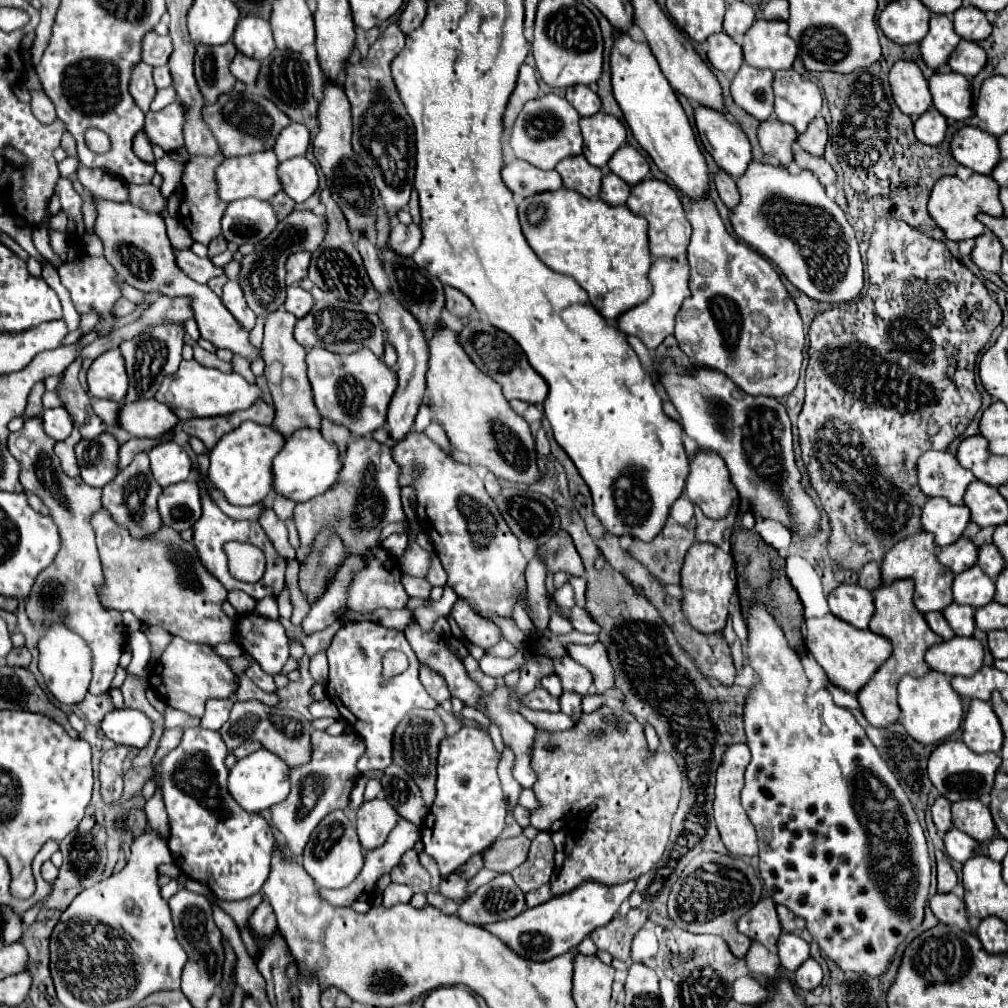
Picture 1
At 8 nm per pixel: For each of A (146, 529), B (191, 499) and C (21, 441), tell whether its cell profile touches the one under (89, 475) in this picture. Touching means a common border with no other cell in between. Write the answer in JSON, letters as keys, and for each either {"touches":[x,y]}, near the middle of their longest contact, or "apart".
{"A":{"touches":[111,479]},"B":"apart","C":{"touches":[89,483]}}

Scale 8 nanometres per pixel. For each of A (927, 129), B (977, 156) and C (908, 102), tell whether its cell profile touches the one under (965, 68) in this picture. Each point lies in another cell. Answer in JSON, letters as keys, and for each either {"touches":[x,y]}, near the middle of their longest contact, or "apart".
{"A":"apart","B":"apart","C":"apart"}

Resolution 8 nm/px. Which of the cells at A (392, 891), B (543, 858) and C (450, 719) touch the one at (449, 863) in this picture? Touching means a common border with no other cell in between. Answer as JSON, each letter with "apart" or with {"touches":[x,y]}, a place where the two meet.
{"A":"apart","B":"apart","C":{"touches":[455,733]}}

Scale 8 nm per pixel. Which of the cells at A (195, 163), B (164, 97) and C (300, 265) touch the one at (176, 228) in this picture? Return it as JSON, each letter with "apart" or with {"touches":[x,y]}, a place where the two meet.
{"A":{"touches":[186,229]},"B":"apart","C":"apart"}

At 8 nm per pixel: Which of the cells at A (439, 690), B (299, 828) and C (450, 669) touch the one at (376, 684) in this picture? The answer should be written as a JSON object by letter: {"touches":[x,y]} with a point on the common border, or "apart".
{"A":{"touches":[424,686]},"B":{"touches":[362,754]},"C":{"touches":[411,647]}}

